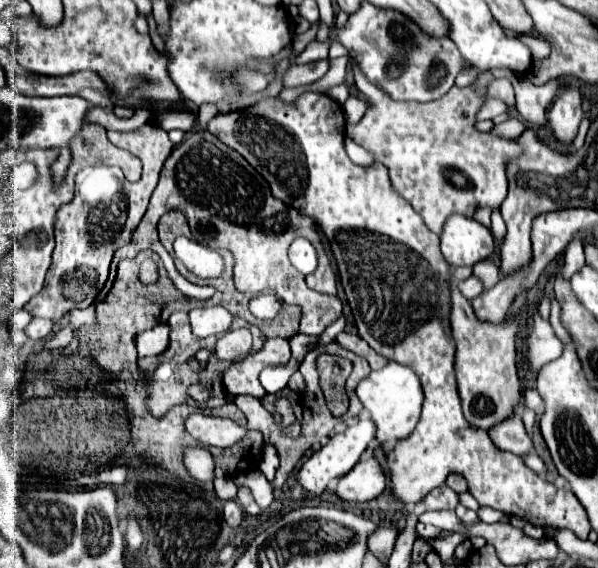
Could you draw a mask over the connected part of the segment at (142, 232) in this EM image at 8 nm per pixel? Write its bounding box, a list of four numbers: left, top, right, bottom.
[113,129,342,335]

